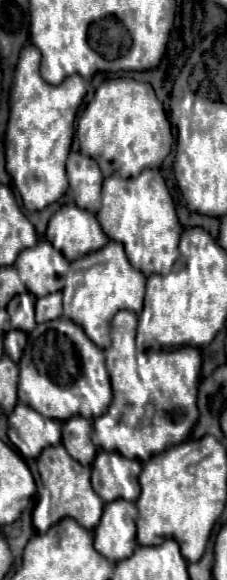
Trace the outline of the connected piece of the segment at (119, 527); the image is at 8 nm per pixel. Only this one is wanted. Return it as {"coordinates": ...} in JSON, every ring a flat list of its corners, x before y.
{"coordinates":[[114,500,106,504,100,524,94,530,94,548,110,562,128,558,136,544,136,504,128,500]]}

